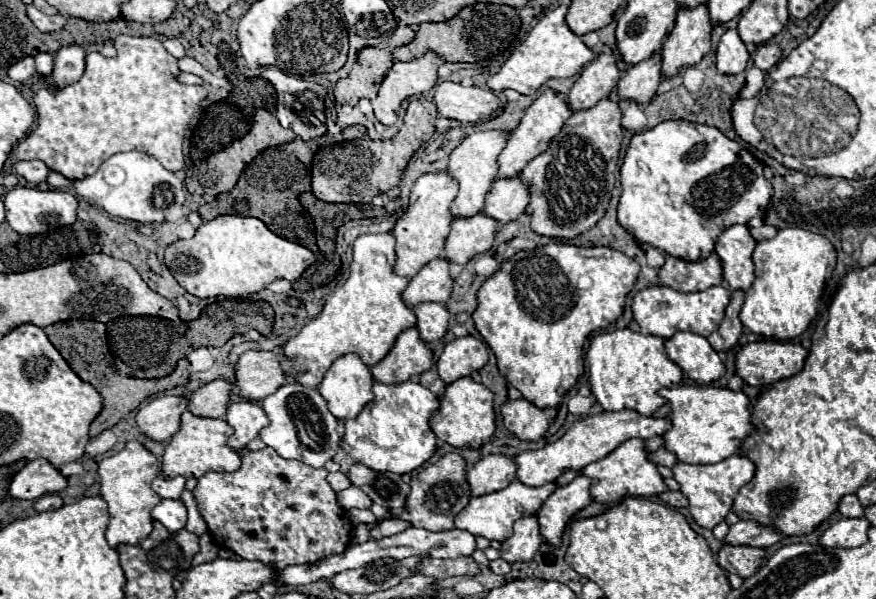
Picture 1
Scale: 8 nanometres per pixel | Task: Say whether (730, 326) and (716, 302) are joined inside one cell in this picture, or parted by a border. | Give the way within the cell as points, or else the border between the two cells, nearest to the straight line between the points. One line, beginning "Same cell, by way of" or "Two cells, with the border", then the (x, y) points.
Two cells, with the border (707, 338), (713, 331), (719, 328), (721, 321), (724, 319), (732, 292)

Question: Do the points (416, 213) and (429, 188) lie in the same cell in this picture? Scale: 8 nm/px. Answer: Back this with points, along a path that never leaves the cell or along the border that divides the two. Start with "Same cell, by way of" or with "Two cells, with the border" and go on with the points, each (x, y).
Same cell, by way of (422, 201)

